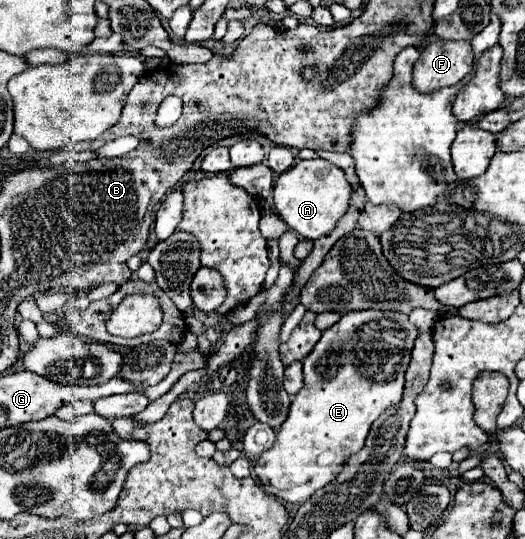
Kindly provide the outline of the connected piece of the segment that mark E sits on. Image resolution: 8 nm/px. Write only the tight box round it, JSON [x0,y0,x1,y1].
[254,310,418,504]

